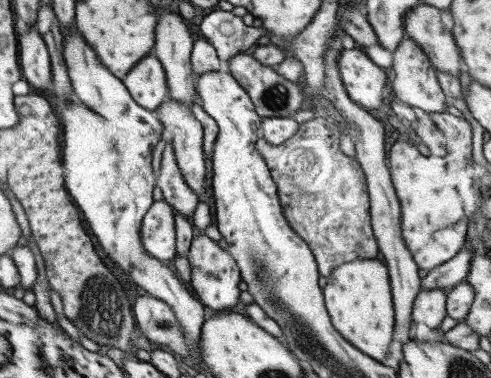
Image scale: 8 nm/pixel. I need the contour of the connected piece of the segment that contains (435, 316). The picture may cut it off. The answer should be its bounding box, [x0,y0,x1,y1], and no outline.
[412,287,448,328]

